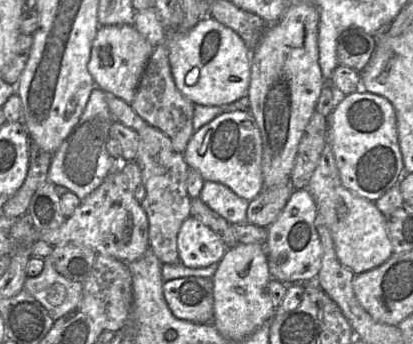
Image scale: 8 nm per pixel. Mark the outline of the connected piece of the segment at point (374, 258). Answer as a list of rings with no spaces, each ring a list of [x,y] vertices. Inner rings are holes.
[[[328,138],[306,189],[309,190],[316,204],[318,223],[324,224],[331,234],[338,261],[354,275],[382,265],[394,254],[385,217],[378,210],[375,202],[343,187]]]

